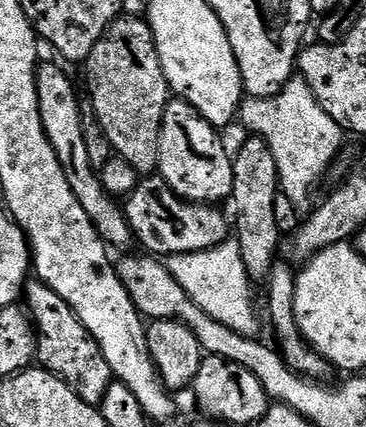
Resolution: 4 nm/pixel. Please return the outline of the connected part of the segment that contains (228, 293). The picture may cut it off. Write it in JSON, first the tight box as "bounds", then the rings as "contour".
{"bounds":[165,240,255,335],"contour":[[[228,240],[220,246],[192,254],[177,254],[166,259],[165,265],[172,276],[185,288],[185,292],[210,318],[233,328],[233,332],[250,335],[251,321],[255,318],[255,306],[251,303],[251,277],[245,272],[245,260],[241,260],[238,242]]]}

